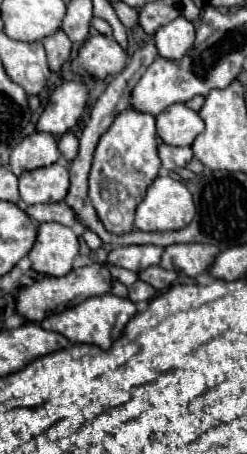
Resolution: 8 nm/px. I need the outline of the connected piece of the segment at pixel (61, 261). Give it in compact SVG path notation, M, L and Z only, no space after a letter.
M59 222L39 224L35 246L29 252L33 270L49 276L65 276L71 272L77 254L79 238L69 226Z

